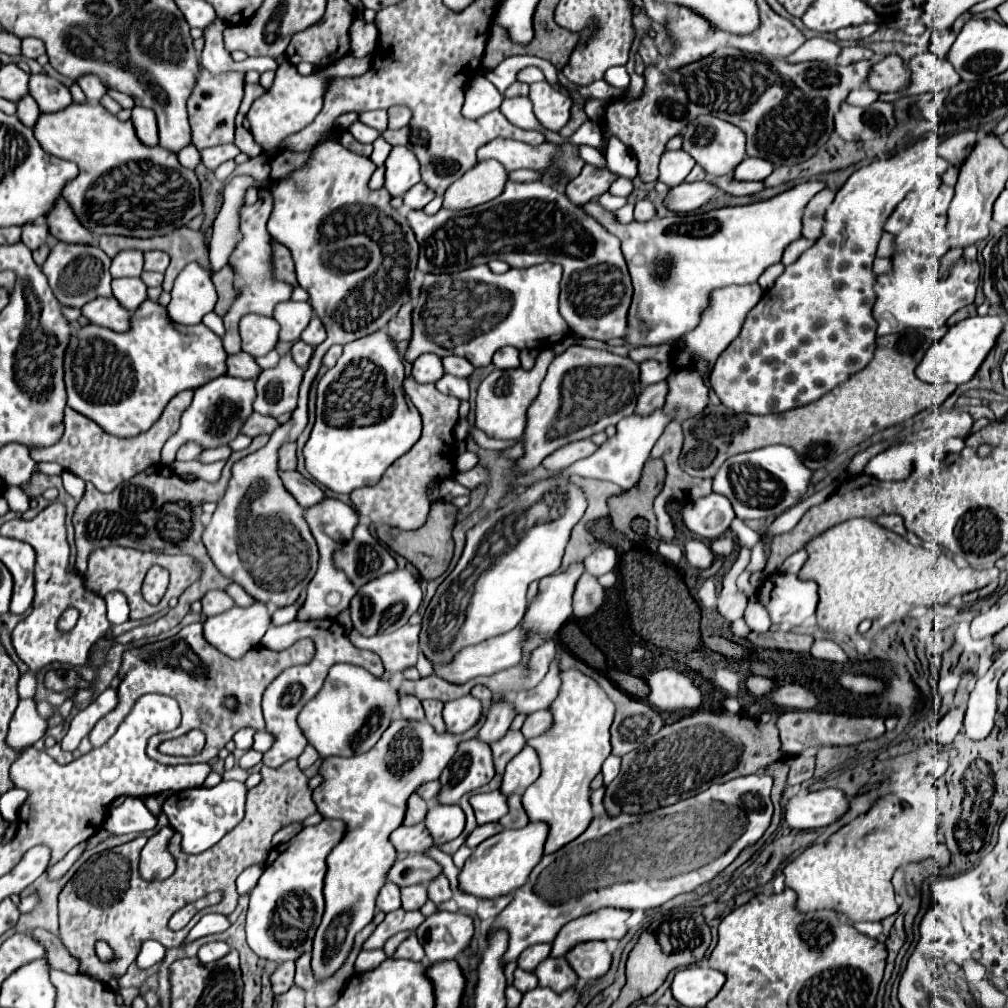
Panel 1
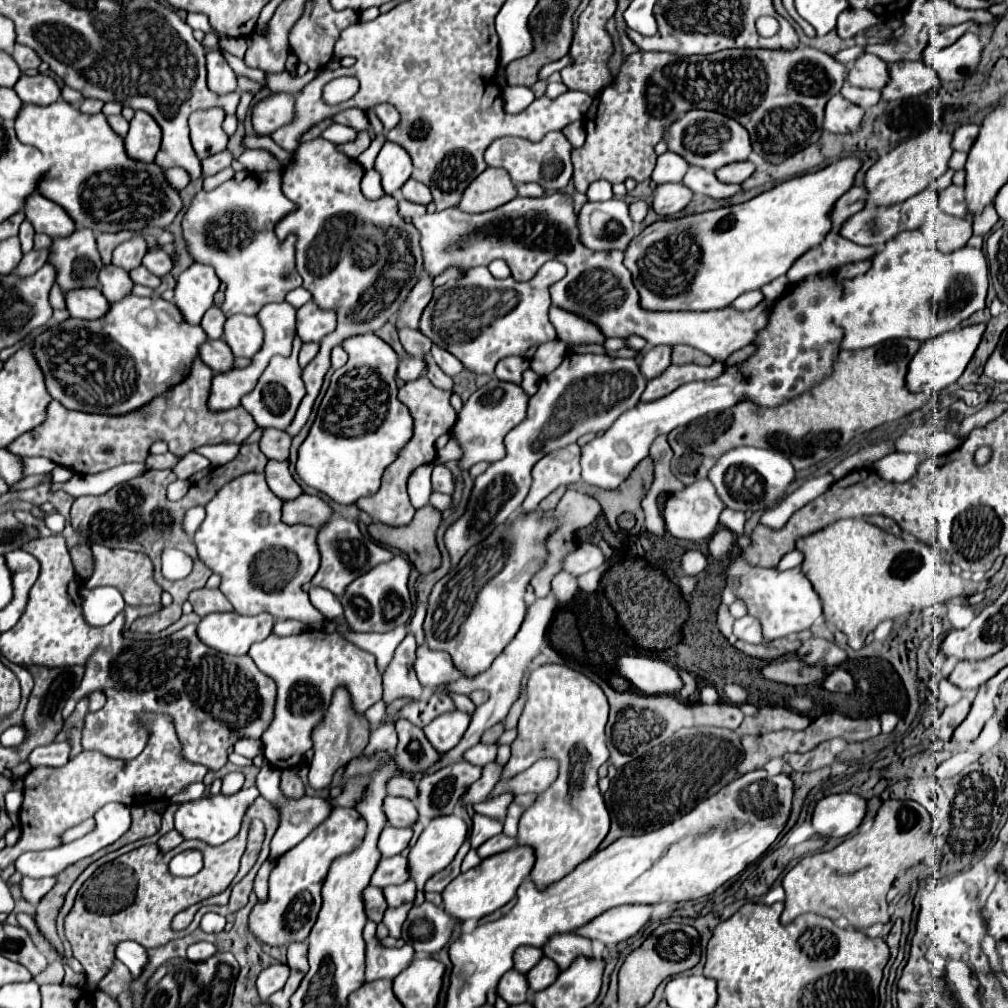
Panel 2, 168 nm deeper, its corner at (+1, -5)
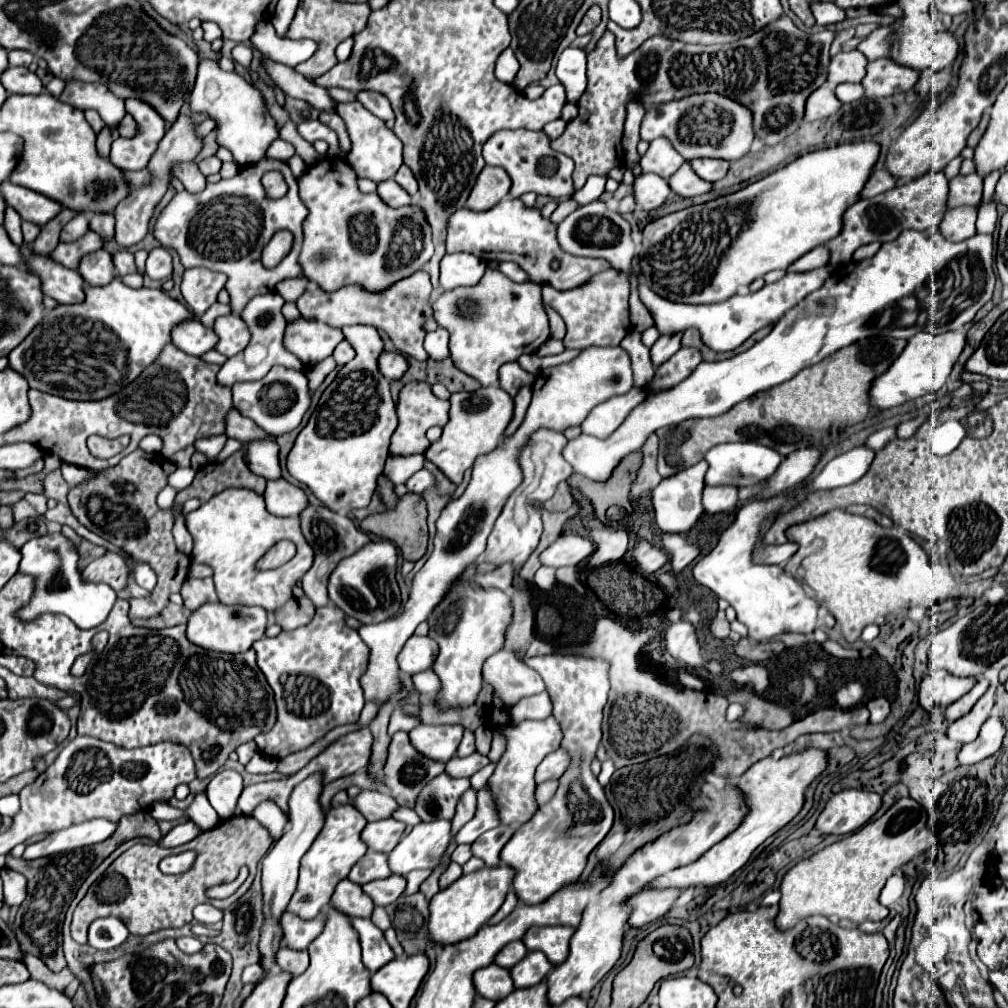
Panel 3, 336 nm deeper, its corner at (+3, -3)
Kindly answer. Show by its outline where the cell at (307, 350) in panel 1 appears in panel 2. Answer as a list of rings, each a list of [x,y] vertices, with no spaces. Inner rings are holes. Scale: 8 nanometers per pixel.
[[[304,343],[302,345],[302,349],[300,349],[300,367],[306,367],[314,359],[314,355],[318,353],[318,347],[320,347],[318,343],[314,343],[314,345],[312,343]]]

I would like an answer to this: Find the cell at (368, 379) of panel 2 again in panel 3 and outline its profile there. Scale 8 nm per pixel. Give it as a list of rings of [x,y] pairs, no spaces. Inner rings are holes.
[[[348,325],[342,329],[342,333],[346,341],[354,347],[356,357],[346,363],[338,371],[336,379],[328,385],[328,389],[320,397],[316,411],[310,415],[308,425],[298,433],[294,447],[286,457],[288,473],[296,481],[306,483],[306,487],[334,513],[348,513],[352,509],[368,507],[378,485],[378,477],[384,471],[390,437],[398,425],[396,407],[390,397],[390,383],[388,379],[380,377],[380,369],[376,369],[376,355],[384,351],[378,331],[372,325]]]

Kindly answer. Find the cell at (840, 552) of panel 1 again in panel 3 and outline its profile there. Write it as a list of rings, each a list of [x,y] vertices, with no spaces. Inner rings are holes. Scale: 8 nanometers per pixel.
[[[832,509],[816,519],[788,527],[786,537],[788,541],[794,539],[800,545],[794,557],[786,563],[784,567],[786,573],[790,573],[804,587],[812,589],[818,603],[822,607],[828,607],[828,611],[834,615],[848,643],[854,643],[860,637],[862,629],[868,623],[874,623],[876,617],[888,615],[894,609],[912,607],[912,605],[932,607],[938,601],[960,595],[958,583],[952,577],[950,569],[944,565],[930,563],[928,553],[918,543],[914,543],[906,531],[900,531],[898,527],[882,527],[868,517]]]

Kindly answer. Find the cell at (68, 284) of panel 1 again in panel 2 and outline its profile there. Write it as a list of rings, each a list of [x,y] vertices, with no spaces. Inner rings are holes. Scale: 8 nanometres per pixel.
[[[78,229],[66,239],[54,239],[48,263],[56,269],[56,283],[62,293],[82,287],[100,287],[98,273],[104,269],[104,263],[92,231]]]

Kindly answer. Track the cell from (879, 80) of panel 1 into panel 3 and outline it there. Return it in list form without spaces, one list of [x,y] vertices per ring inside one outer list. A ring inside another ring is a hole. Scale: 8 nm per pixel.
[[[858,49],[842,51],[830,59],[826,83],[830,83],[830,85],[860,83],[864,77],[866,65],[868,65],[868,59]]]

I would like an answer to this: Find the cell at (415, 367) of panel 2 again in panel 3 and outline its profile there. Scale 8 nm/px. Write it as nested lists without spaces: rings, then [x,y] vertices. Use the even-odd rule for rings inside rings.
[[[382,351],[380,357],[378,357],[378,367],[380,367],[380,373],[388,379],[388,381],[394,381],[394,379],[400,379],[406,369],[408,369],[408,361],[404,355],[400,353],[388,353],[388,351]]]

